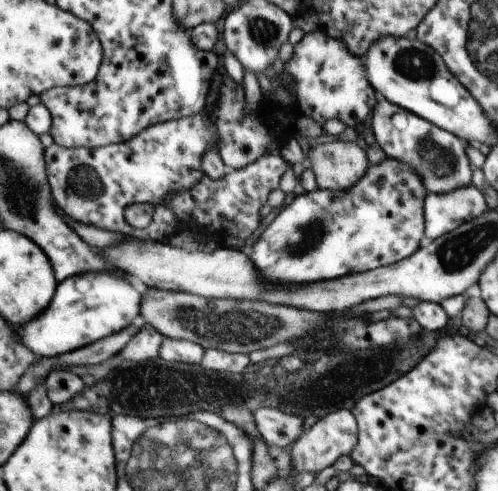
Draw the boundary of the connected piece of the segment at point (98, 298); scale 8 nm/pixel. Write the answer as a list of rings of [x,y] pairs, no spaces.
[[[106,272],[100,274],[84,274],[78,276],[78,290],[76,278],[68,278],[59,284],[60,294],[55,294],[55,300],[44,312],[28,322],[27,325],[15,327],[20,342],[32,350],[38,358],[59,357],[82,349],[111,334],[126,330],[132,323],[139,321],[140,305],[143,304],[143,295],[132,286],[125,276],[110,276]]]

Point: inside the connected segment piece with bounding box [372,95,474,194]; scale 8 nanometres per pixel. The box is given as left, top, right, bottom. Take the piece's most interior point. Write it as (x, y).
(440, 158)

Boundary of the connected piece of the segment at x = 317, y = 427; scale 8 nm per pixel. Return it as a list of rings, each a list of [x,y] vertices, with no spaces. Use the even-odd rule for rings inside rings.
[[[346,409],[329,412],[292,444],[291,468],[294,473],[308,472],[317,475],[327,467],[333,466],[341,456],[350,456],[356,444],[358,444],[358,424],[354,414]]]

